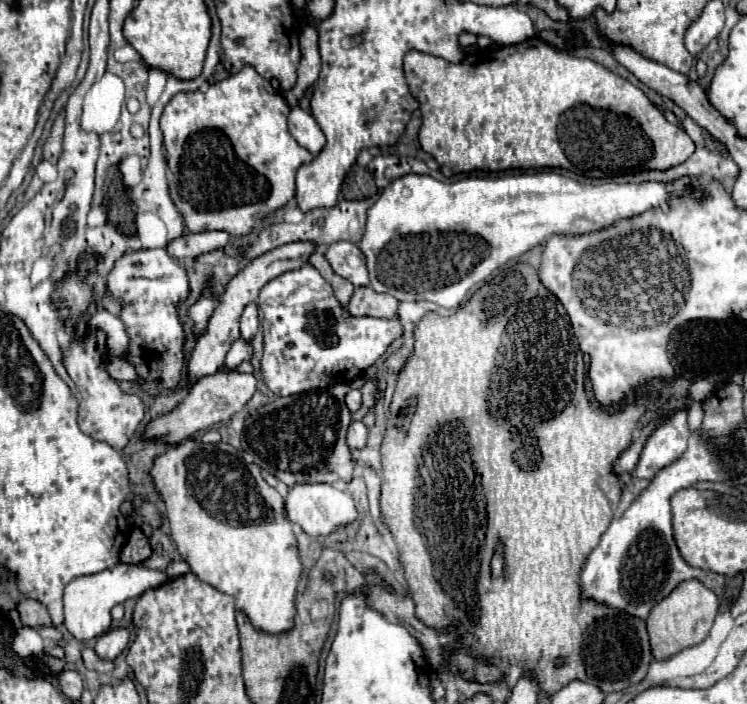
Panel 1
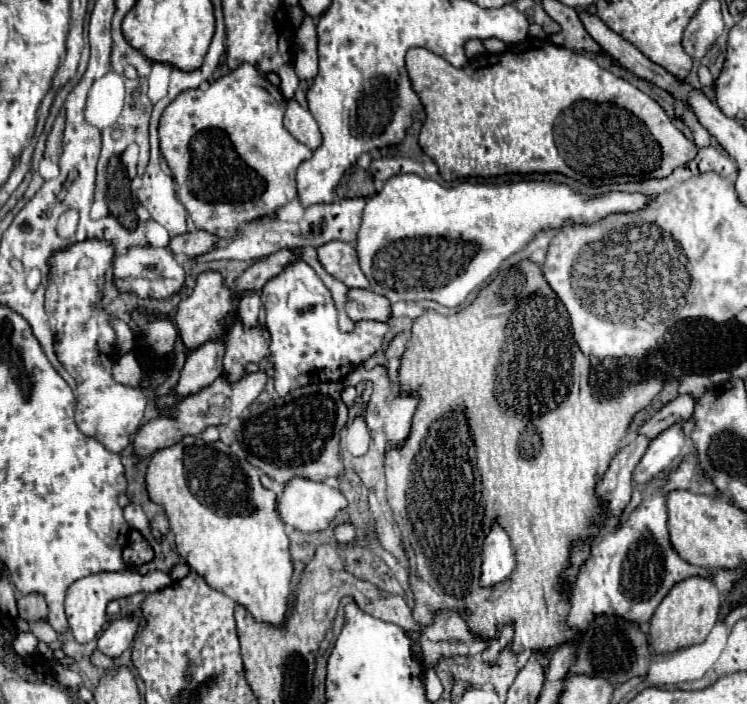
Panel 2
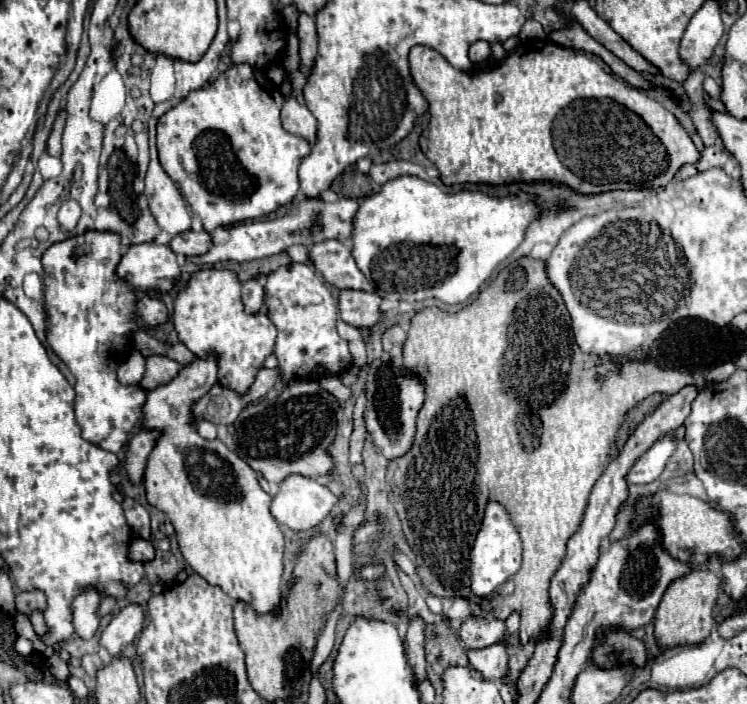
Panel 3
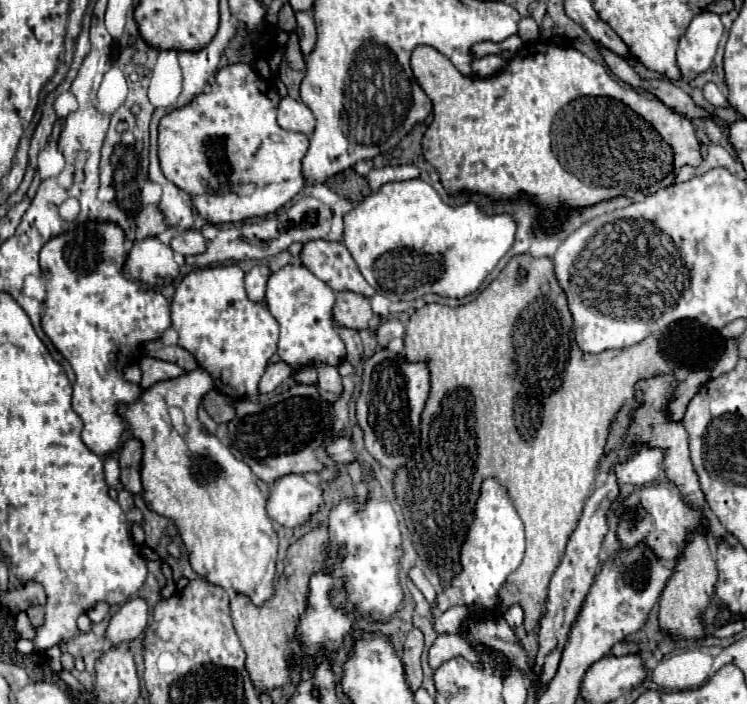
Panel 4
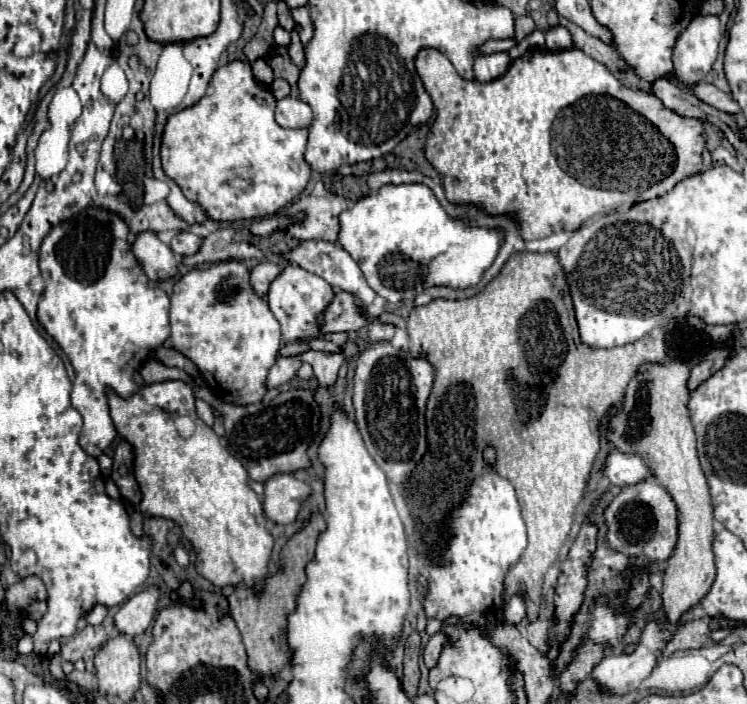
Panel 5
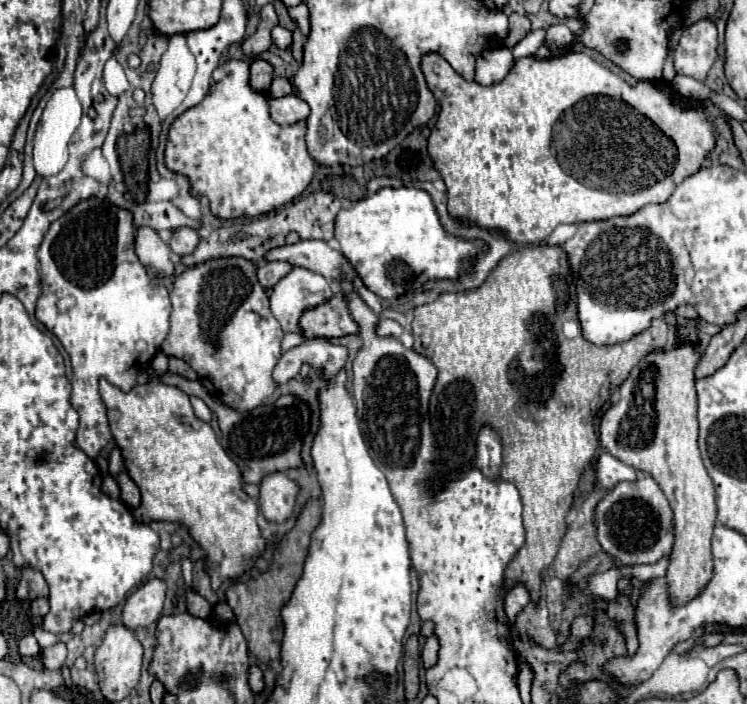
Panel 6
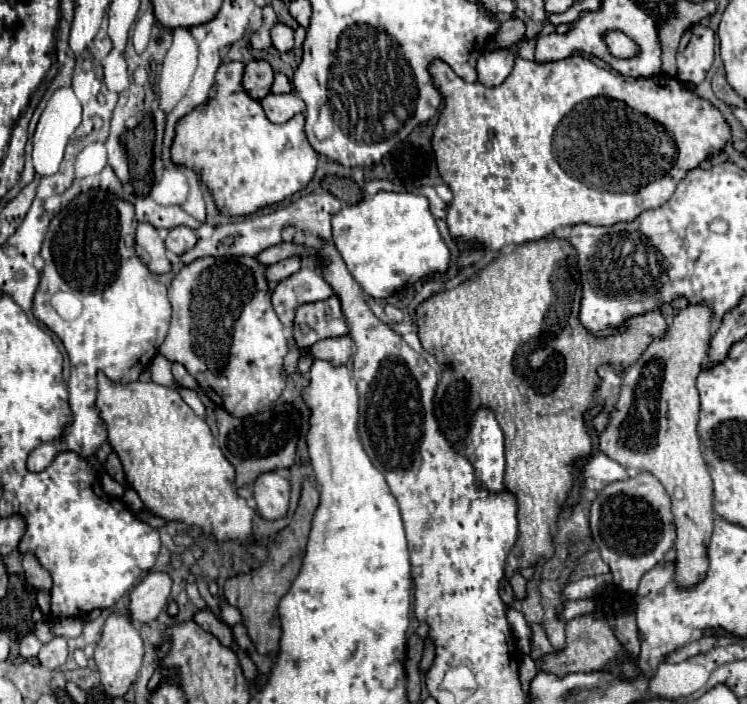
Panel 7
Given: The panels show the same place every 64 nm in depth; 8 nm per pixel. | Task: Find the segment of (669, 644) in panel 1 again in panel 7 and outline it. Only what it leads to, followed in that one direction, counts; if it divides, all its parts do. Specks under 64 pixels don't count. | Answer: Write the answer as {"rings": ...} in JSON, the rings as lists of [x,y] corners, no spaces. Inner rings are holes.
{"rings":[[[688,304],[684,310],[674,314],[672,326],[664,332],[662,338],[654,338],[650,346],[644,350],[640,360],[636,360],[624,376],[624,388],[620,392],[616,412],[612,414],[612,424],[600,434],[600,452],[618,462],[624,468],[634,468],[638,472],[654,474],[666,492],[672,498],[672,512],[678,530],[676,538],[676,580],[682,586],[696,584],[704,572],[708,570],[708,540],[712,536],[712,480],[708,474],[708,466],[700,452],[700,440],[696,434],[698,424],[698,388],[696,378],[702,370],[702,364],[708,358],[710,338],[712,338],[714,312],[708,304]]]}

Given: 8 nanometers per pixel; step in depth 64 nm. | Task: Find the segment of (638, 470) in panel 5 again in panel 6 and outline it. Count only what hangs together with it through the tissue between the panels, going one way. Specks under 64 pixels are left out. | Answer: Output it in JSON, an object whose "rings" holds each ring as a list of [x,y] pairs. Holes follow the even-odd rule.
{"rings":[[[602,452],[596,462],[596,488],[600,490],[610,490],[622,480],[636,480],[636,470],[622,464],[618,458],[610,456],[608,452]]]}

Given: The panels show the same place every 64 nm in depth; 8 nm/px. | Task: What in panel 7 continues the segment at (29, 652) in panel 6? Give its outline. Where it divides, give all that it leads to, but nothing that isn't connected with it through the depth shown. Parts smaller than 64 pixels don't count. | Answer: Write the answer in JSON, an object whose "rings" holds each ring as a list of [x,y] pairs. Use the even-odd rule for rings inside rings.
{"rings":[[[28,634],[20,642],[20,656],[22,658],[34,658],[34,656],[38,656],[40,648],[42,648],[42,642],[36,638],[36,634]]]}

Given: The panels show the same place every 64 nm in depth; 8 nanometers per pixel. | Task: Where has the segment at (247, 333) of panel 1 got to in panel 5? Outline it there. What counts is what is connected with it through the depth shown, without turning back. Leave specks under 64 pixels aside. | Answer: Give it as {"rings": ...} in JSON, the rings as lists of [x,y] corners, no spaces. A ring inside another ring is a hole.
{"rings":[[[262,264],[254,266],[252,272],[252,288],[256,288],[256,292],[260,292],[260,296],[268,294],[268,288],[272,284],[272,280],[282,272],[284,268],[280,264],[272,264],[272,268],[262,268]]]}

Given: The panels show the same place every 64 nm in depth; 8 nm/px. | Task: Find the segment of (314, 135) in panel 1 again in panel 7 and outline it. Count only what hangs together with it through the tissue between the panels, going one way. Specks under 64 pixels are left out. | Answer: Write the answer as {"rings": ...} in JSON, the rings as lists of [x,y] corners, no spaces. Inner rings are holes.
{"rings":[[[268,94],[266,98],[260,100],[264,114],[270,122],[274,124],[284,124],[288,122],[296,112],[304,112],[304,102],[294,94]]]}

